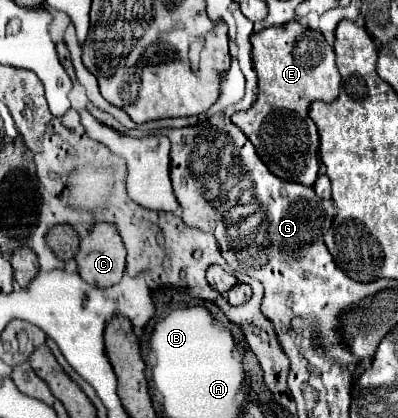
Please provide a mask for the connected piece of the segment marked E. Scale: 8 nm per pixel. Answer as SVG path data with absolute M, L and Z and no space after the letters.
M296 20L264 28L250 38L254 70L258 74L258 100L244 112L236 112L230 120L236 124L246 138L254 144L256 154L268 166L268 170L288 182L298 182L304 186L312 186L318 176L318 128L308 116L308 106L316 100L334 102L340 92L340 72L336 66L336 56L332 46L324 40L322 32L312 30Z

